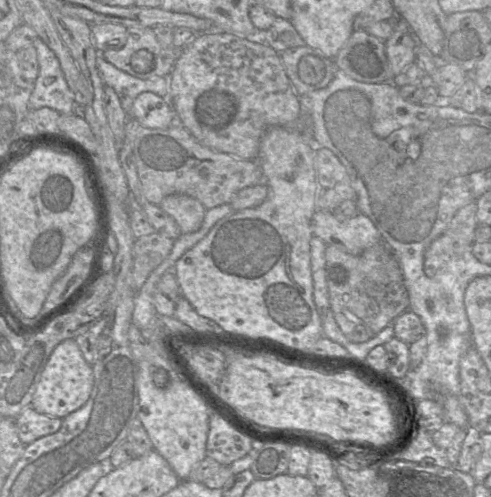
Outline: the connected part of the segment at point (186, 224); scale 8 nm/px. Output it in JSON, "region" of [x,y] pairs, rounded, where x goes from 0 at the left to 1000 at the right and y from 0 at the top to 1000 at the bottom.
{"region":[[[375,390],[338,394],[324,414],[358,445],[371,471],[403,463],[420,427],[401,400]]]}

